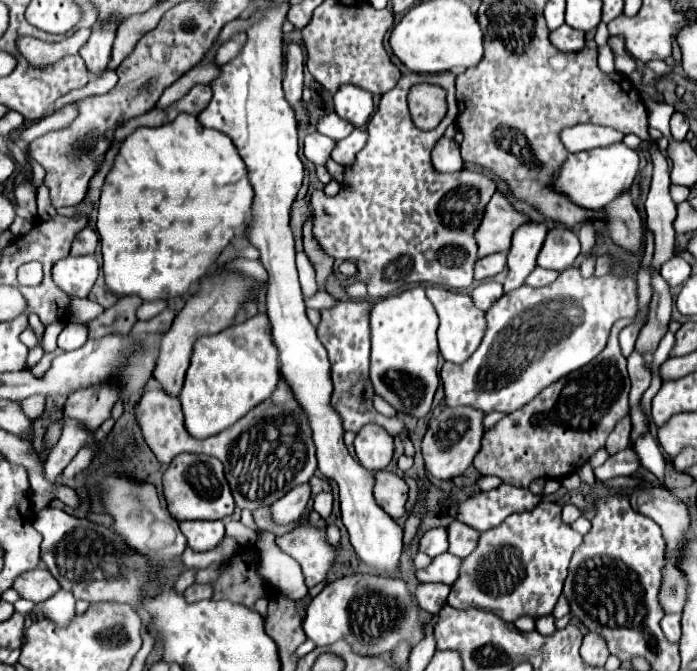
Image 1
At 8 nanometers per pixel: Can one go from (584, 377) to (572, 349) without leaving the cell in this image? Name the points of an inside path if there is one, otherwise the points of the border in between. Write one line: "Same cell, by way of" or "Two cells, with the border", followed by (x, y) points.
Two cells, with the border (534, 399), (542, 391), (545, 391), (545, 388), (557, 383), (557, 380), (586, 366), (593, 358), (596, 358), (605, 349), (611, 329), (618, 320)

